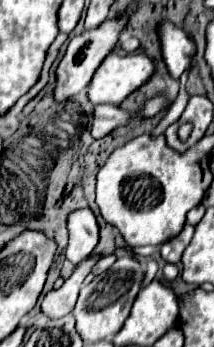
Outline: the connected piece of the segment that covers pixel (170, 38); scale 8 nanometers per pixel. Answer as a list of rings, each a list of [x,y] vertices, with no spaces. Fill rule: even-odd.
[[[161,20],[157,28],[159,44],[161,44],[161,56],[169,70],[169,74],[179,80],[185,68],[191,64],[191,56],[195,52],[195,44],[187,38],[187,34],[173,26],[169,20]]]

